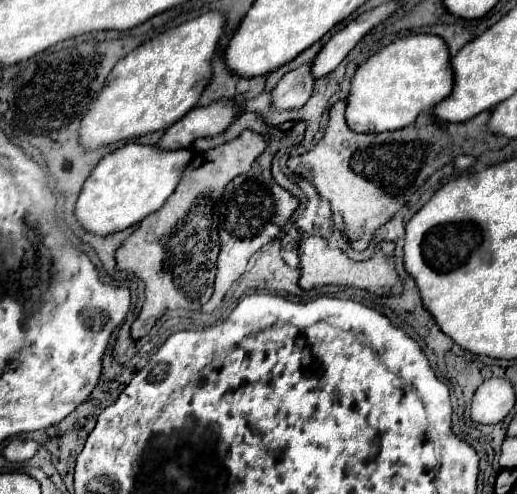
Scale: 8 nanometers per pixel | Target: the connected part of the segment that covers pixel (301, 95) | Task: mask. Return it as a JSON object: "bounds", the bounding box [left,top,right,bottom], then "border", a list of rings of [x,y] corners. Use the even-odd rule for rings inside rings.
{"bounds":[273,64,315,110],"border":[[[311,64],[287,72],[273,90],[273,106],[279,110],[301,108],[311,98],[313,84],[315,76],[311,74]]]}

